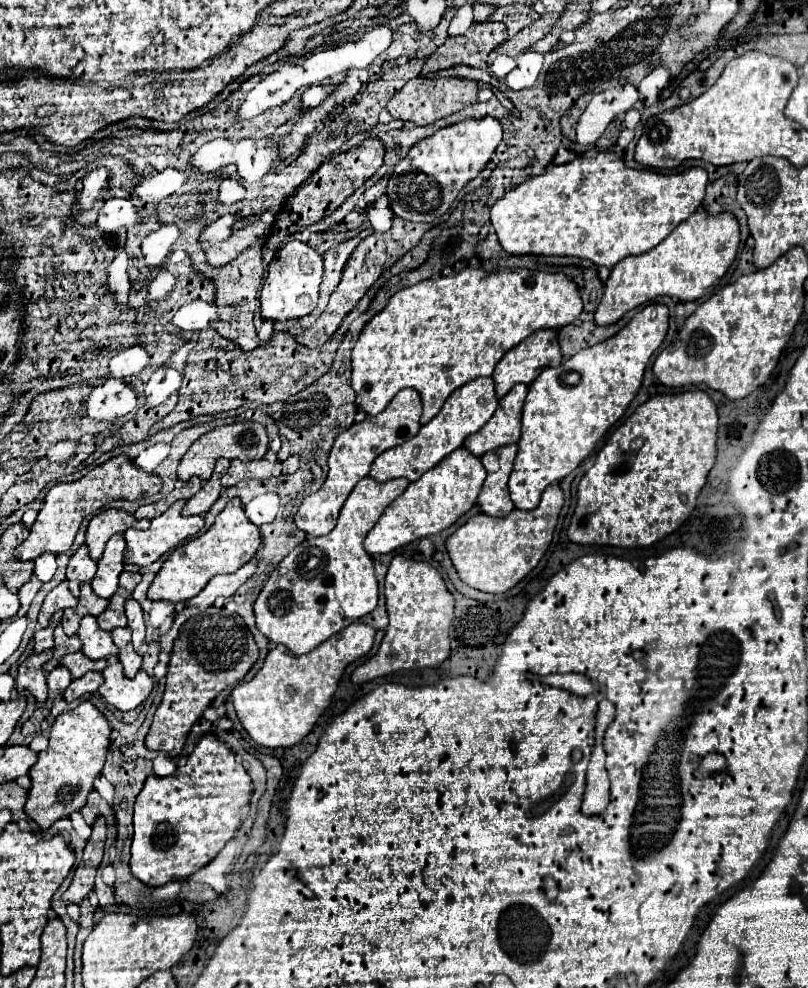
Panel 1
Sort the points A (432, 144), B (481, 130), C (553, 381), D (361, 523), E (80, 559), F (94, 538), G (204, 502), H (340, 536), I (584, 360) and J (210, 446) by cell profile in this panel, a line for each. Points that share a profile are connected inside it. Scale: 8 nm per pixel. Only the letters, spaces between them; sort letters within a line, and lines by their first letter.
A B
C I
D H
E
F
G
J

